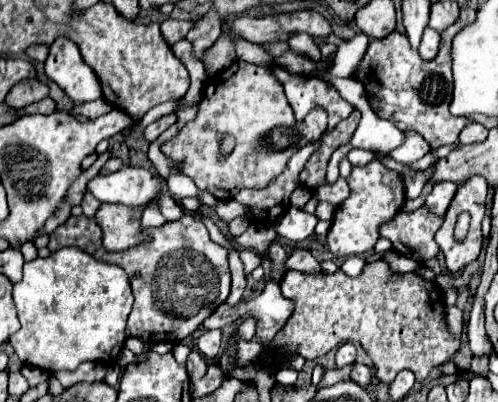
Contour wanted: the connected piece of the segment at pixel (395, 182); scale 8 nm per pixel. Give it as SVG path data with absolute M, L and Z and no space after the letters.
M369 162L367 166L353 166L349 178L349 198L343 200L333 216L333 226L327 232L327 248L335 256L355 256L373 250L379 238L379 224L391 220L405 204L403 178L397 172L387 172L381 162Z

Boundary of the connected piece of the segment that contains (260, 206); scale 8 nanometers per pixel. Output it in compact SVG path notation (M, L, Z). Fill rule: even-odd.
M319 142L309 144L301 150L297 150L291 158L289 164L285 166L285 172L269 182L265 188L243 188L235 200L241 204L247 204L253 210L253 222L255 216L259 220L265 220L267 224L273 224L289 206L289 196L291 192L299 186L299 172L303 170L303 164L309 160L309 156L319 148Z

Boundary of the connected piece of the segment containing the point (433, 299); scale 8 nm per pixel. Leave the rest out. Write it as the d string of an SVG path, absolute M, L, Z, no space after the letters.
M385 260L365 264L363 272L357 278L343 274L341 270L337 270L335 274L325 274L325 272L307 274L307 272L287 270L285 278L281 280L279 286L281 286L281 294L295 302L293 314L289 316L285 326L277 332L277 336L269 344L263 344L257 338L245 340L239 334L235 334L237 348L235 348L235 352L231 352L231 356L235 358L235 366L261 364L263 370L275 372L277 368L281 368L281 358L287 354L299 354L305 360L315 360L315 358L327 354L329 350L337 348L341 342L351 340L351 342L361 342L363 350L373 360L375 378L379 382L385 382L385 384L393 382L397 372L401 372L405 368L415 374L417 382L423 382L435 366L451 360L461 346L459 338L451 336L445 326L445 320L443 320L445 300L443 300L441 286L435 282L429 282L413 272L411 274L395 274L395 272L391 272L391 268Z

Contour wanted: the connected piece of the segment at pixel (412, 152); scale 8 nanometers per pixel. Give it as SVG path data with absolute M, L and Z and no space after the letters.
M407 130L403 144L399 148L395 148L393 152L389 152L389 156L401 164L409 164L409 162L423 158L427 152L429 152L429 144L423 140L423 136Z

